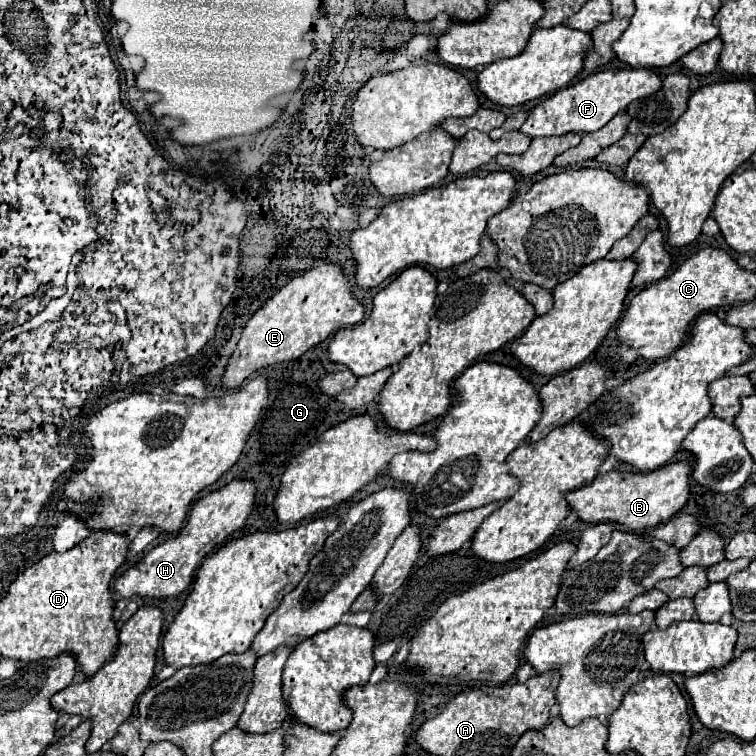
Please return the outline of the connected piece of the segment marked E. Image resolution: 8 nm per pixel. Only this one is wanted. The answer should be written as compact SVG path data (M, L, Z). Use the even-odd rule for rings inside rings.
M323 263L293 277L281 287L245 325L235 353L223 375L225 387L239 387L253 371L263 367L293 361L309 351L313 345L325 341L331 333L357 325L365 317L365 307L353 297L351 285L343 267L337 263Z

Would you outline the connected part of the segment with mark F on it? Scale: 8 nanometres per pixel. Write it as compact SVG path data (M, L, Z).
M607 69L587 75L585 79L567 85L541 101L521 125L521 133L529 137L549 137L563 135L569 131L575 133L591 133L599 131L607 125L619 111L625 111L627 105L639 97L649 97L657 93L661 85L661 77L653 69Z

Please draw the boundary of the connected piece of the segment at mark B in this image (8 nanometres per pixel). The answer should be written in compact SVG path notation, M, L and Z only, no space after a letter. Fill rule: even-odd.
M675 461L647 473L613 469L609 473L597 475L593 483L567 493L567 501L571 509L579 513L581 521L587 523L615 521L623 525L627 531L649 531L659 527L661 523L667 523L689 501L691 469L693 467L689 461Z

